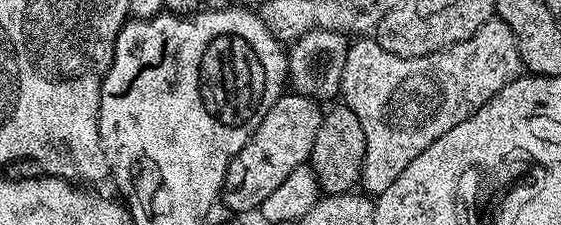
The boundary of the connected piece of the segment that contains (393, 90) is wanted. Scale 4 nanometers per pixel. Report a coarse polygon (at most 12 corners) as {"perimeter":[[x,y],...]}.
{"perimeter":[[507,24],[424,57],[347,47],[339,91],[365,131],[362,188],[523,72]]}

